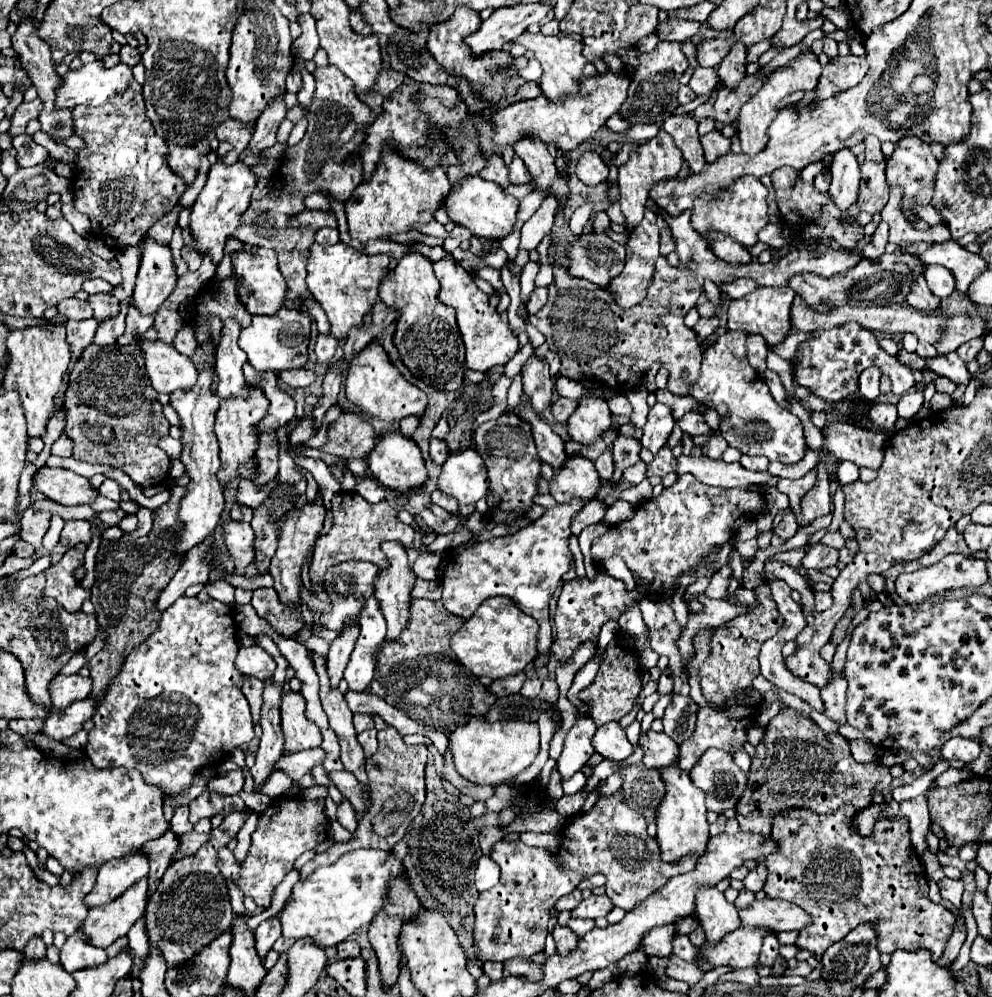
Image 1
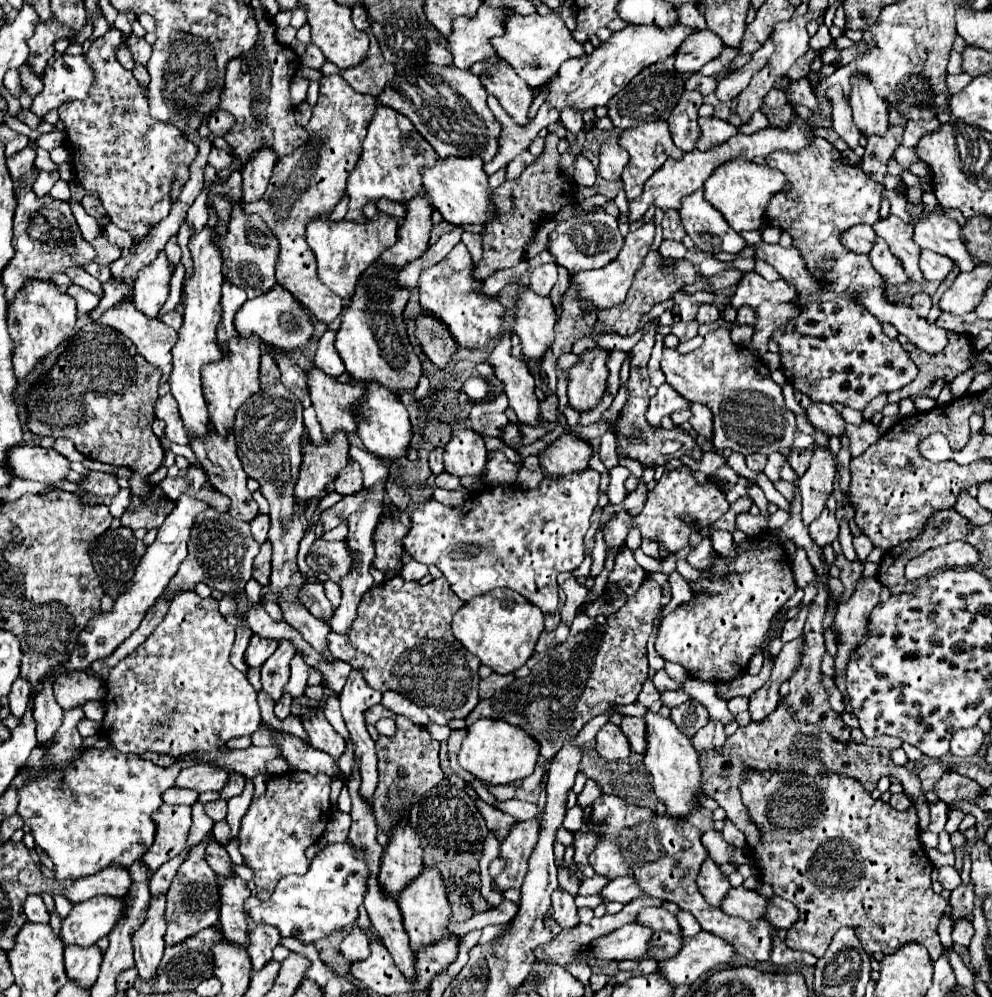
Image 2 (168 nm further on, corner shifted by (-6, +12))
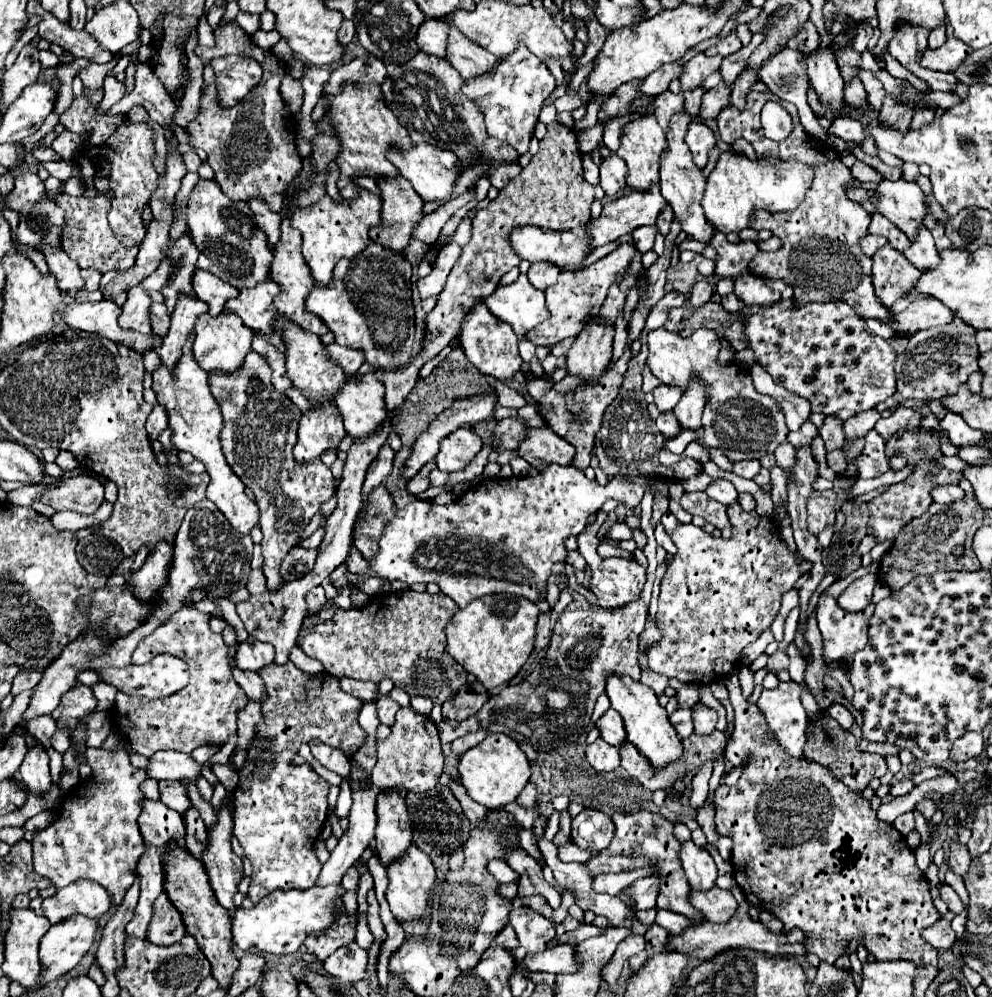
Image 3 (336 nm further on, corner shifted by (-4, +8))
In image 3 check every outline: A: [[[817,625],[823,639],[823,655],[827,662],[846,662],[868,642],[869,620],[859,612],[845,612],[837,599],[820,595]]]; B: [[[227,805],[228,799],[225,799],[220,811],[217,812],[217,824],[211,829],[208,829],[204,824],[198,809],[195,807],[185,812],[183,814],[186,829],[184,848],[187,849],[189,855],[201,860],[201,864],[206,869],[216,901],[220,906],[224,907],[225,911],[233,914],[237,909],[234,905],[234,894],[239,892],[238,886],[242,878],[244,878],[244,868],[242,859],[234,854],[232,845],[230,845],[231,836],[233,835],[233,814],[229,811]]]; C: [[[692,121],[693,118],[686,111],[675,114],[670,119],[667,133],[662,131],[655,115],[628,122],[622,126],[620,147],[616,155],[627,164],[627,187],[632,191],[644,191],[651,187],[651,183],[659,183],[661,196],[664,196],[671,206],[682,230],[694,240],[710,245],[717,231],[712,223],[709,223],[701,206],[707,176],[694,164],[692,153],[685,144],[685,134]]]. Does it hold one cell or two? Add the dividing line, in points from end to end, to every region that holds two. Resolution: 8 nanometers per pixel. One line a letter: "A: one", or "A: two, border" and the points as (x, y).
A: one
B: two, border (209, 829), (207, 831), (207, 844), (200, 859)
C: two, border (665, 133), (664, 140), (667, 146), (661, 153), (658, 171), (659, 182)

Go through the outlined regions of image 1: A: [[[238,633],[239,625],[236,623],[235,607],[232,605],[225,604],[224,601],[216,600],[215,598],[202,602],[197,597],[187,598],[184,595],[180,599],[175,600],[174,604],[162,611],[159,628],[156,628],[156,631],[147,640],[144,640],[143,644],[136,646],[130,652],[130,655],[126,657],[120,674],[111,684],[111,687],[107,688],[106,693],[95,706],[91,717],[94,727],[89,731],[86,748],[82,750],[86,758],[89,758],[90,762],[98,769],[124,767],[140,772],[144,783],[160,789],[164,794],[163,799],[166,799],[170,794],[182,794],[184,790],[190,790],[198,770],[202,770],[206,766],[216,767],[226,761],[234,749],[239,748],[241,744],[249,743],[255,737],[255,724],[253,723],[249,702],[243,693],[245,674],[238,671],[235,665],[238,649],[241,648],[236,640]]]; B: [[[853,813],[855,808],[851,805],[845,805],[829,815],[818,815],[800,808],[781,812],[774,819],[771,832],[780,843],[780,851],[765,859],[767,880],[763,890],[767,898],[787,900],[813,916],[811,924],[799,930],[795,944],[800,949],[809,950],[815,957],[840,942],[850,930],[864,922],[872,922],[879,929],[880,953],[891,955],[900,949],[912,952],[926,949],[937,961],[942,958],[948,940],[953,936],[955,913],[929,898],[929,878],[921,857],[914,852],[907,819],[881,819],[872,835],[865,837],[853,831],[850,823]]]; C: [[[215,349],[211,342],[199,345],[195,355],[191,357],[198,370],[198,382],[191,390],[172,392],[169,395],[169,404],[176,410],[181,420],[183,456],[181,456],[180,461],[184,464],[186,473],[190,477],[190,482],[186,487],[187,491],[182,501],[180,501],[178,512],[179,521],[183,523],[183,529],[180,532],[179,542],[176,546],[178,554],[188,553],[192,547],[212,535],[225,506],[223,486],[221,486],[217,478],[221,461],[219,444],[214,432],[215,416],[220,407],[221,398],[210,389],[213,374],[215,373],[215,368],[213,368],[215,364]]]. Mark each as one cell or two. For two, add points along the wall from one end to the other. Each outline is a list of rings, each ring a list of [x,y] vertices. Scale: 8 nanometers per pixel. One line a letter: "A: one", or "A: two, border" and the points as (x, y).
A: one
B: one
C: one

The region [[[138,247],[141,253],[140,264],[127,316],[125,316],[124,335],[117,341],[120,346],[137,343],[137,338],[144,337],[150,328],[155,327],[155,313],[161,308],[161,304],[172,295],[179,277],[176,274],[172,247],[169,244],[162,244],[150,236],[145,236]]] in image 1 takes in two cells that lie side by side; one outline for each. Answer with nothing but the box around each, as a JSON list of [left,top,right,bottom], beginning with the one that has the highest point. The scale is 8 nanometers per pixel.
[[132,236,176,313],[117,298,155,346]]

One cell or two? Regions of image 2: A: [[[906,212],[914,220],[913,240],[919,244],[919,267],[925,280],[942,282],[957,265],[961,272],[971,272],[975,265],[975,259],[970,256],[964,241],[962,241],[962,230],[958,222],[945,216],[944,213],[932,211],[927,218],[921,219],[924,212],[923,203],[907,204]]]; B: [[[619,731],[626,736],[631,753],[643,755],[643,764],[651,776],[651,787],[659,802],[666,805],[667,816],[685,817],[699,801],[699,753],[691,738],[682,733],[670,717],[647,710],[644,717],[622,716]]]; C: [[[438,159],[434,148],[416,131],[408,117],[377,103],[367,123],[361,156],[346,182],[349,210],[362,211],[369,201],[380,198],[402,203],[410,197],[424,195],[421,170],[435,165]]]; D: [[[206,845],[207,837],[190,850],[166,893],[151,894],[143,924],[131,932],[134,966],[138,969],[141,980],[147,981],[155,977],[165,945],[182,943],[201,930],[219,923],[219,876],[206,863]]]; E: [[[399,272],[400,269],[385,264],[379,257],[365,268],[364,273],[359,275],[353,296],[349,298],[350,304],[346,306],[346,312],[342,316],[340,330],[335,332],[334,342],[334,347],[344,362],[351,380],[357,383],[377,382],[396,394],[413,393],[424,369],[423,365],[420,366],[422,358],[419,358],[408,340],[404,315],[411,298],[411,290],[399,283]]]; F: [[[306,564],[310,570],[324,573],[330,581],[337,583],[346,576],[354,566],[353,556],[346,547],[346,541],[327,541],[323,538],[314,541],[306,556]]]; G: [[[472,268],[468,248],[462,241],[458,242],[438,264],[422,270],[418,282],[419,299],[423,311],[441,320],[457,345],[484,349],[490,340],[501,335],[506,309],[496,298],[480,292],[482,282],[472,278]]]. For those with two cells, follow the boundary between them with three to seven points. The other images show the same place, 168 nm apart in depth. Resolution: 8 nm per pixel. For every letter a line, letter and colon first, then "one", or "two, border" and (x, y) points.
A: two, border (920, 248), (923, 247), (937, 251), (949, 257), (955, 264)
B: two, border (643, 718), (646, 742), (643, 754)
C: one
D: two, border (164, 894), (166, 928), (163, 942), (165, 944)
E: one
F: one
G: one

